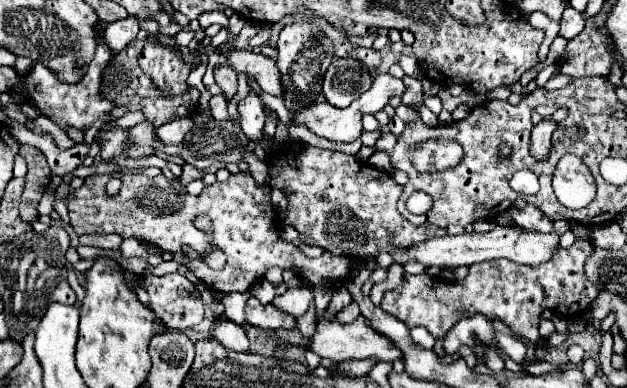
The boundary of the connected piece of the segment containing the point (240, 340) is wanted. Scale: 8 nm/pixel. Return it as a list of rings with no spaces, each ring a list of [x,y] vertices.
[[[225,317],[213,319],[213,337],[219,339],[227,349],[233,349],[239,353],[249,350],[249,337],[243,327]]]

